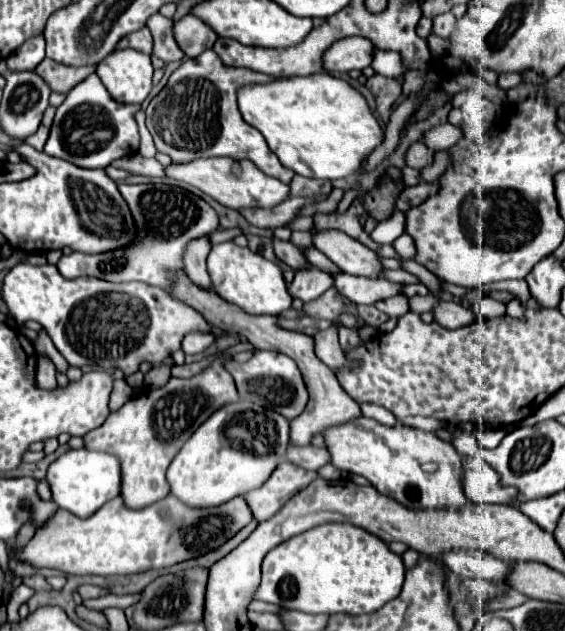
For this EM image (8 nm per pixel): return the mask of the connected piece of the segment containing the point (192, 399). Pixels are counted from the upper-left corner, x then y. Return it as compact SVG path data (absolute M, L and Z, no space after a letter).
M215 360L207 370L193 378L171 378L165 386L143 390L139 396L131 398L115 414L109 414L101 428L95 428L85 436L85 448L121 456L121 496L125 496L129 508L143 508L169 494L165 470L183 442L217 408L221 408L221 404L233 400L239 400L235 382L223 368L223 360Z

